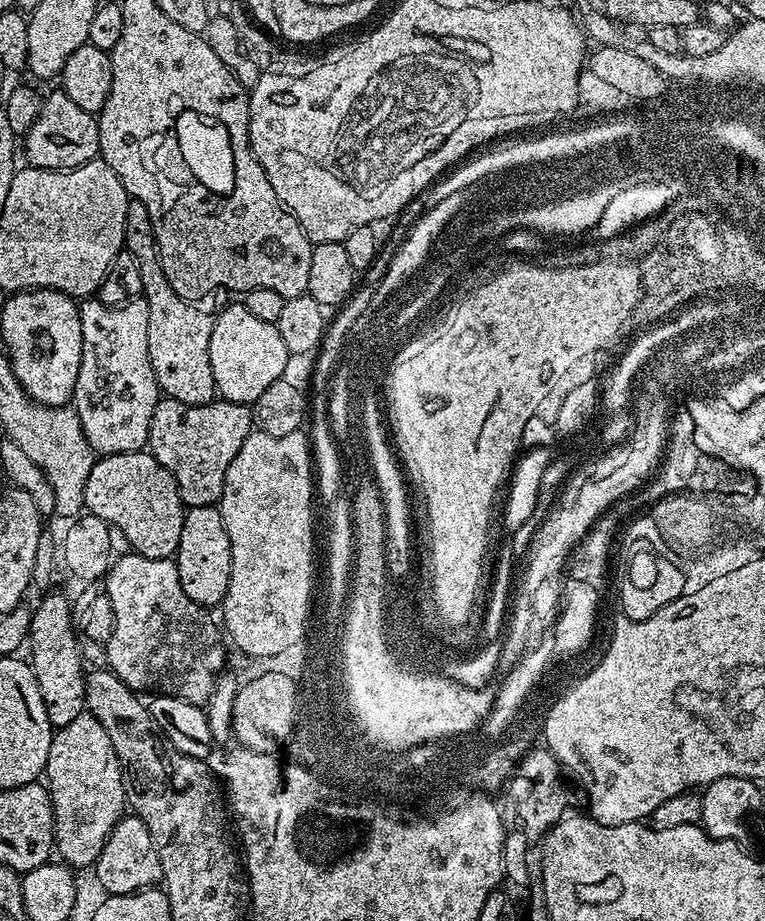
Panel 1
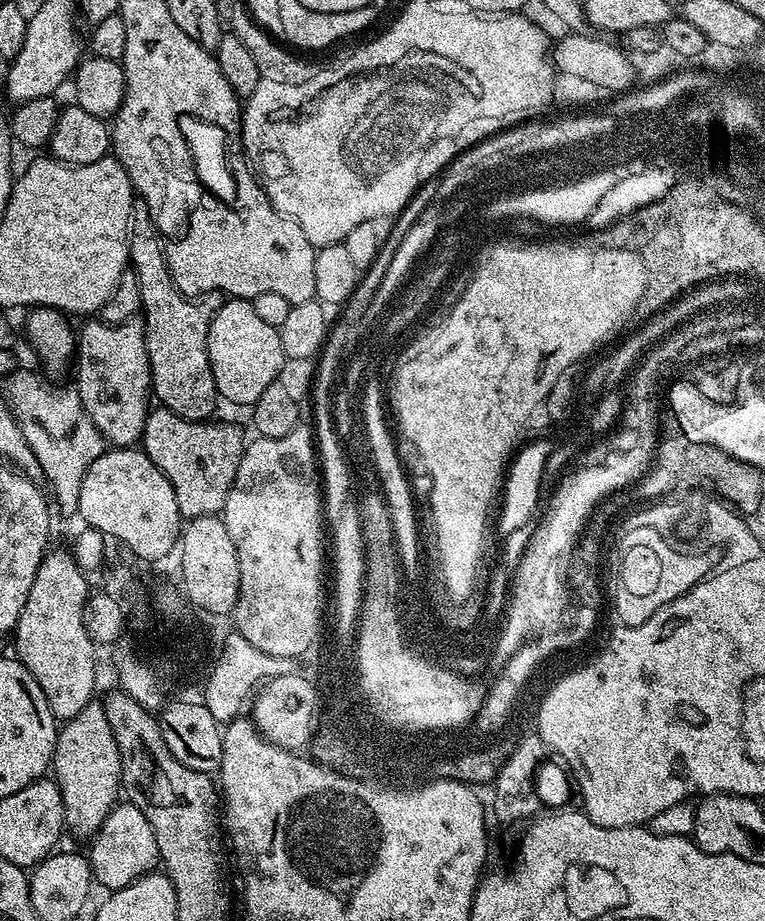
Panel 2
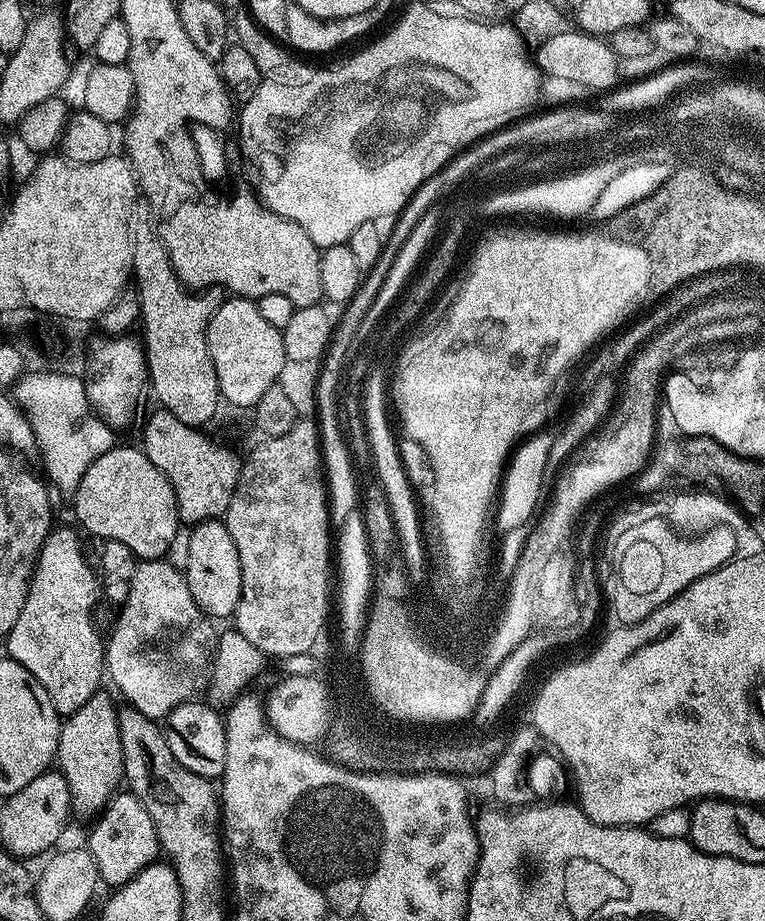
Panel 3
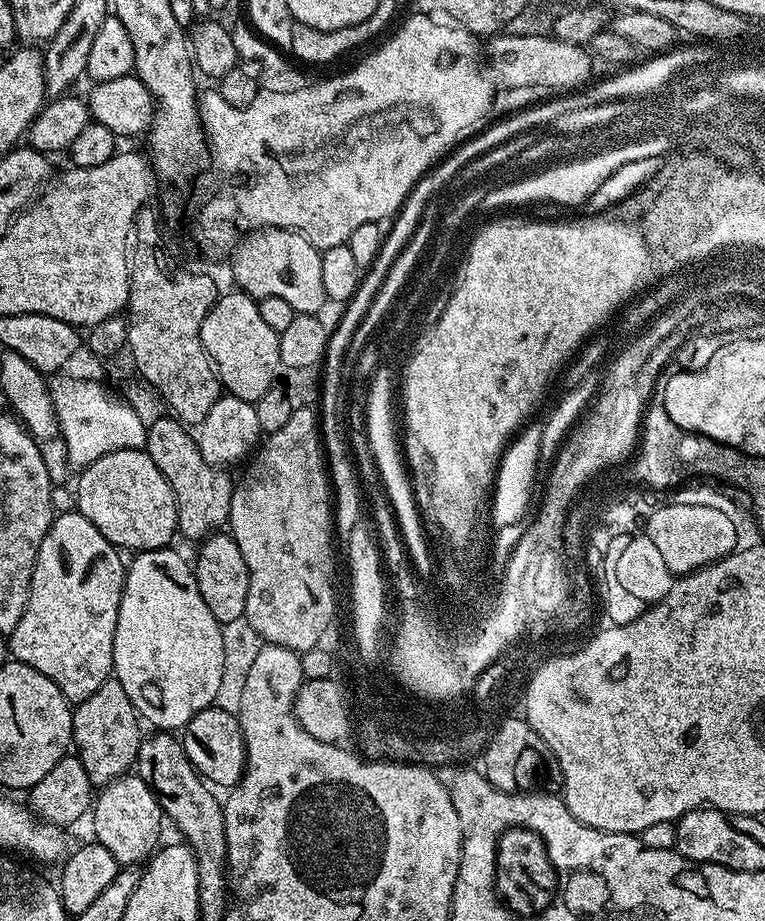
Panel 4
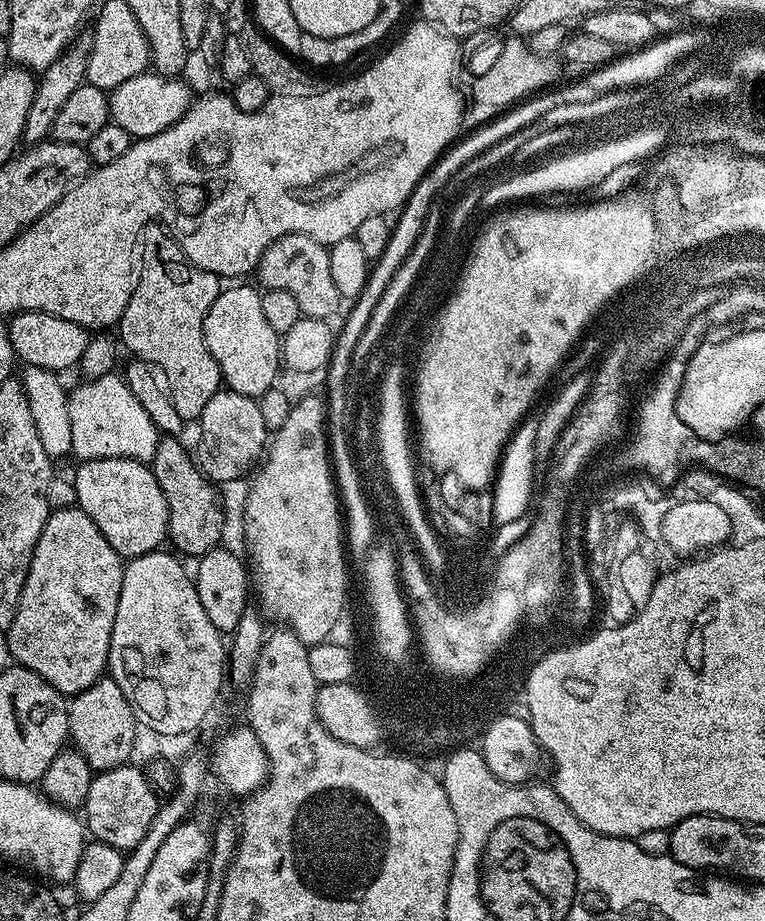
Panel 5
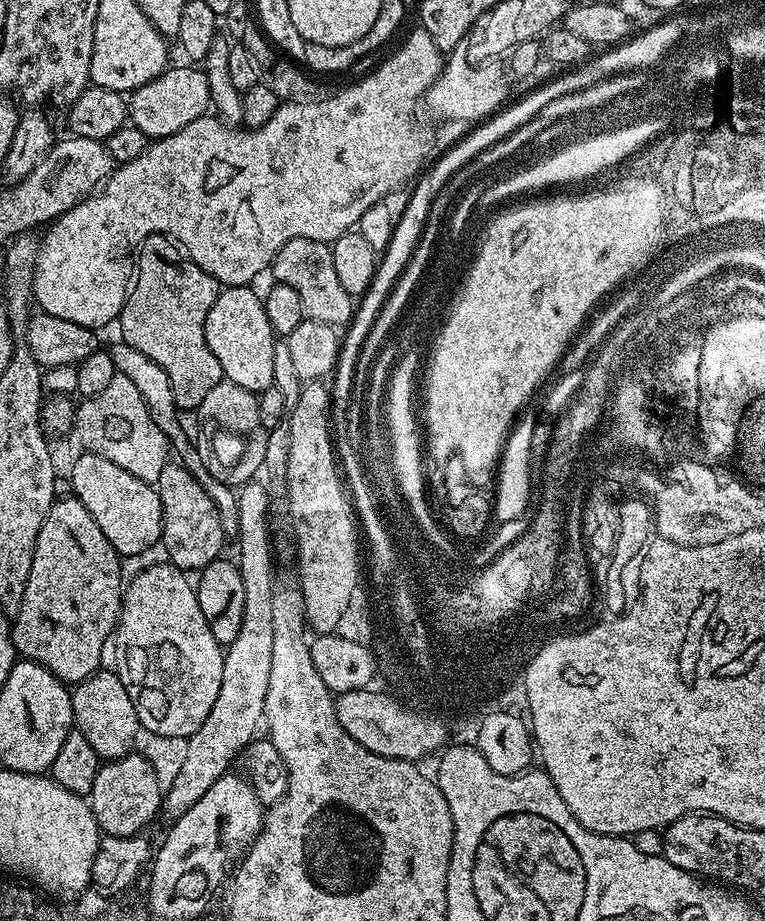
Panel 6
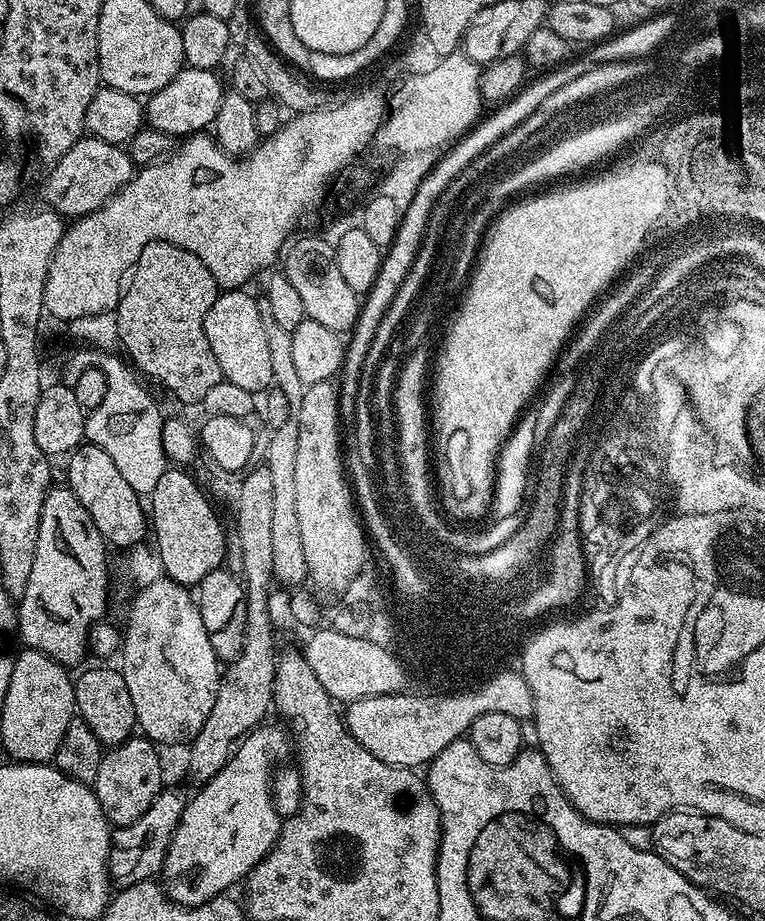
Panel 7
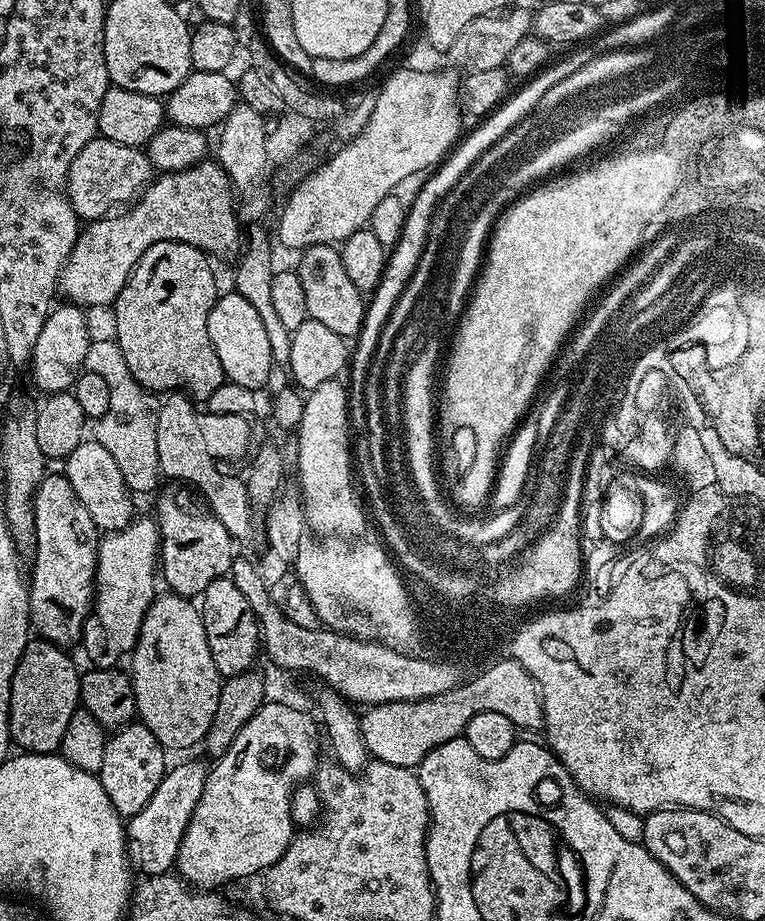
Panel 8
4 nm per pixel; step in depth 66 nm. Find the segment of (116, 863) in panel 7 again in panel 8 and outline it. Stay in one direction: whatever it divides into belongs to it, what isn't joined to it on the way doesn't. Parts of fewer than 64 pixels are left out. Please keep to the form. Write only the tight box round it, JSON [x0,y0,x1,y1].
[127,760,208,877]

